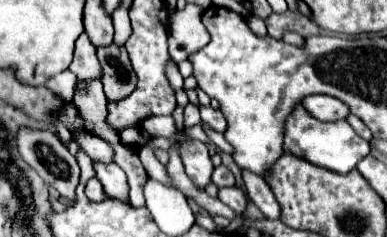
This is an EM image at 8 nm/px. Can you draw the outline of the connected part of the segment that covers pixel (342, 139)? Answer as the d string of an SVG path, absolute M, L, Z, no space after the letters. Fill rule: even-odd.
M296 104L284 122L284 152L290 152L296 158L308 160L314 166L332 170L336 174L348 174L362 158L370 154L370 144L360 138L346 120L320 122L310 116L302 104Z

